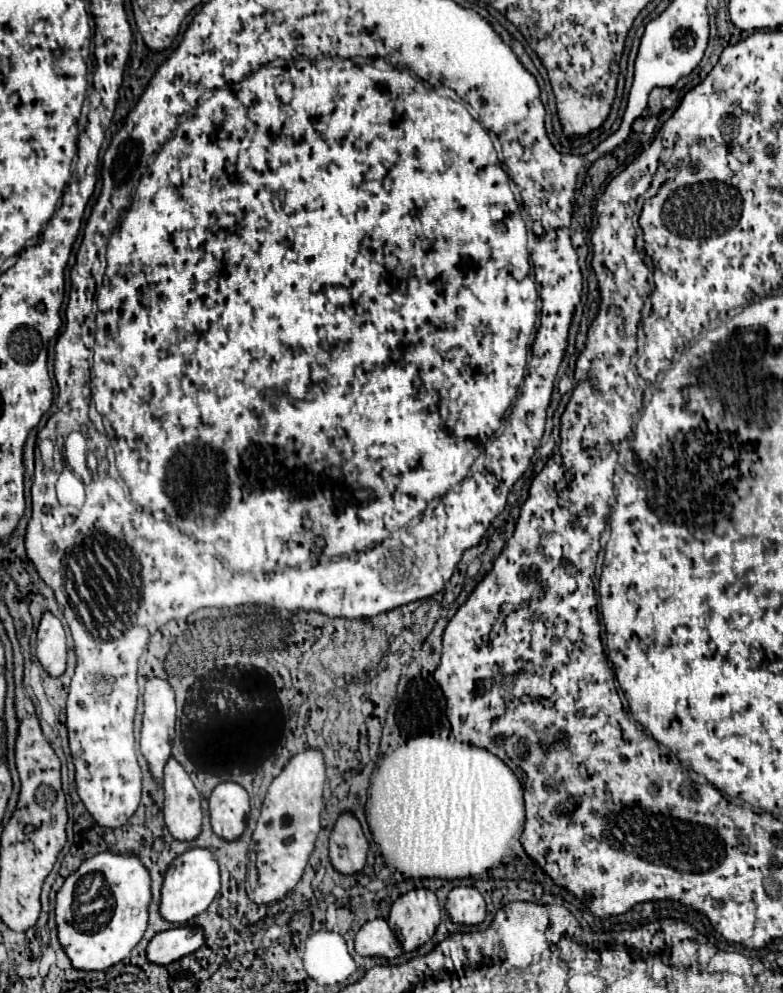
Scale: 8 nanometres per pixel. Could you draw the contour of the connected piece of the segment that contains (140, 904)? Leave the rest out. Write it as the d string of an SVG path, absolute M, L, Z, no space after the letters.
M110 850L84 860L80 868L66 878L56 898L56 924L58 940L76 970L104 970L132 952L148 926L148 906L152 900L150 882L150 874L136 854L114 856Z

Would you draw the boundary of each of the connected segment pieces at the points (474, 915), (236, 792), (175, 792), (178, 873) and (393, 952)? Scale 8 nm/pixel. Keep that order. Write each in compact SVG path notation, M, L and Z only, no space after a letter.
M456 886L448 892L446 910L456 924L480 924L486 916L482 894L474 886Z
M236 782L218 784L210 798L210 820L212 830L226 840L238 838L246 828L246 816L250 812L250 802L246 790Z
M170 756L164 766L164 818L176 840L192 840L202 828L200 792L192 784L182 764Z
M190 848L172 862L174 870L168 870L162 884L162 900L160 900L160 914L168 922L186 924L194 916L202 914L214 896L220 890L220 866L214 854L208 848Z
M374 918L374 920L366 922L358 930L354 946L360 956L396 958L402 954L402 946L400 946L398 938L392 934L392 930L384 918Z

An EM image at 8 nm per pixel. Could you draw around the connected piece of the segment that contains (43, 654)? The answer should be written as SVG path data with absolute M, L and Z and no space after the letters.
M44 614L38 628L38 660L50 676L60 676L66 670L66 638L60 620Z

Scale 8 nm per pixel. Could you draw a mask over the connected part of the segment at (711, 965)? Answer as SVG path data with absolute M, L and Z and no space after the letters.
M718 950L708 963L708 972L711 975L726 972L745 977L751 973L751 960L736 951Z

